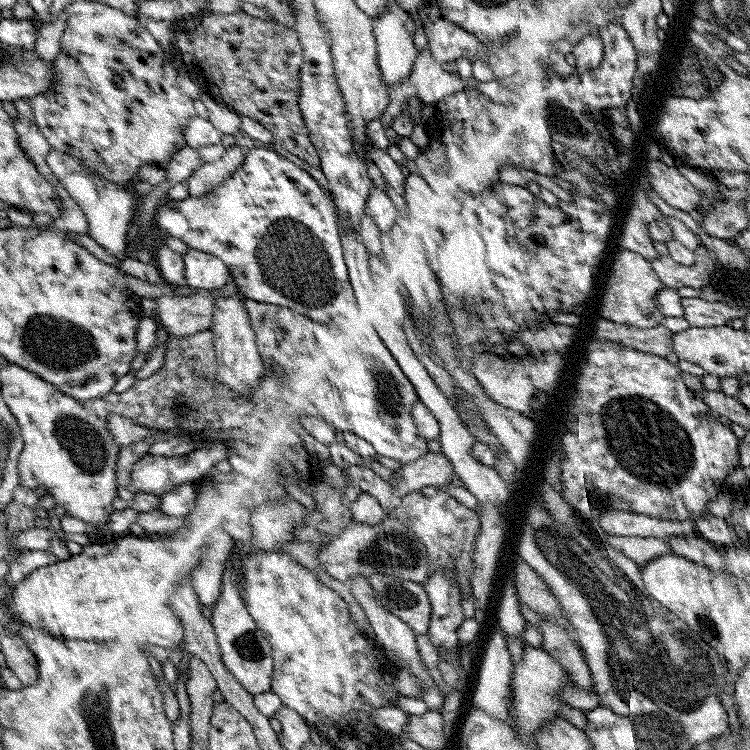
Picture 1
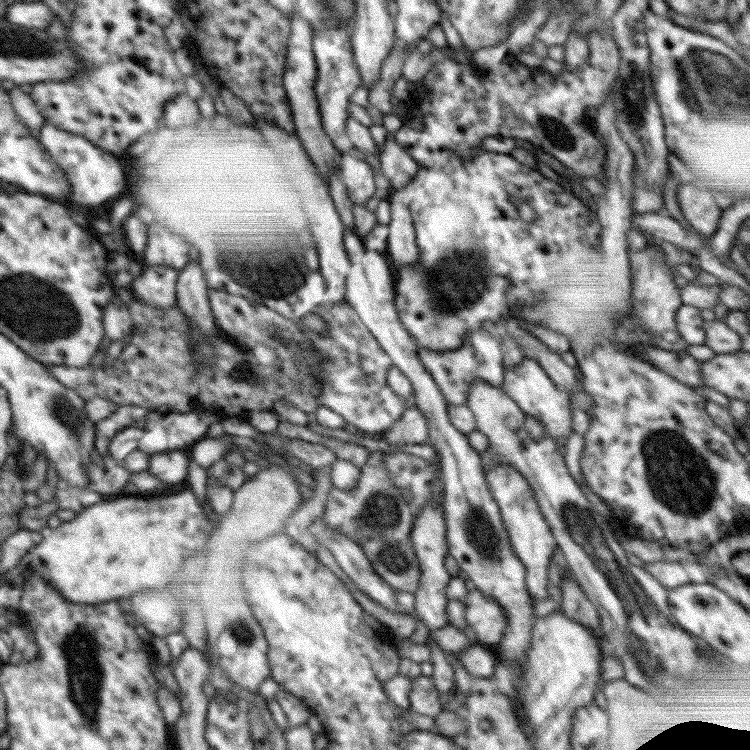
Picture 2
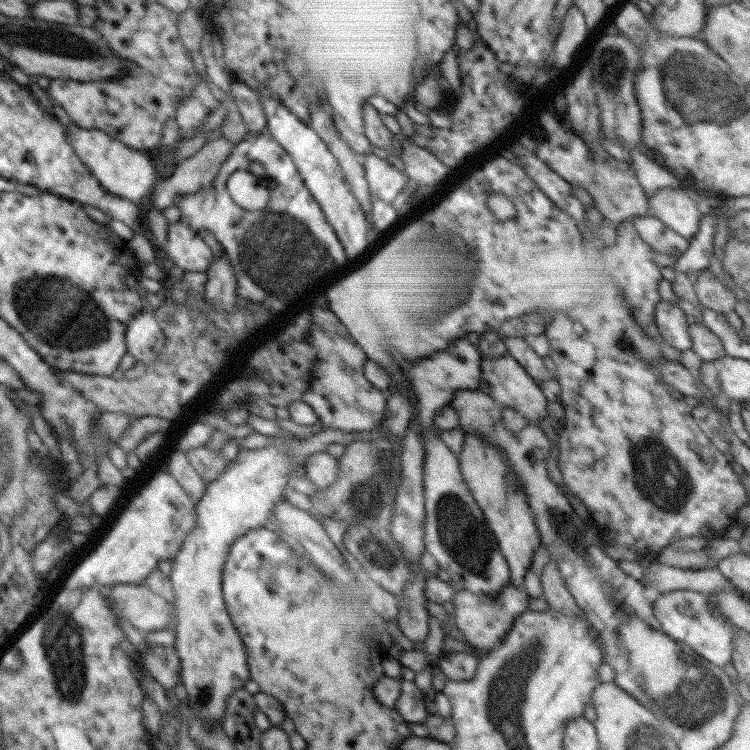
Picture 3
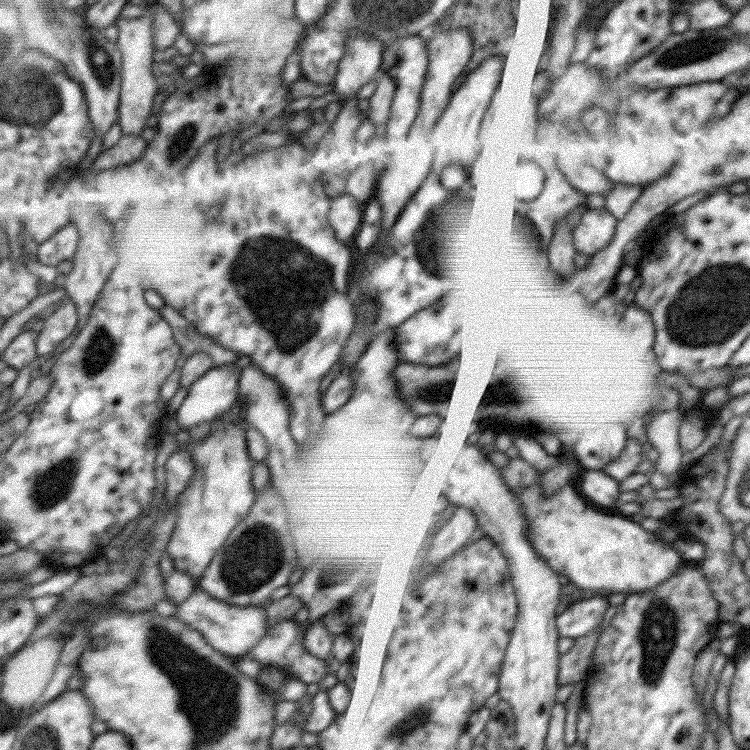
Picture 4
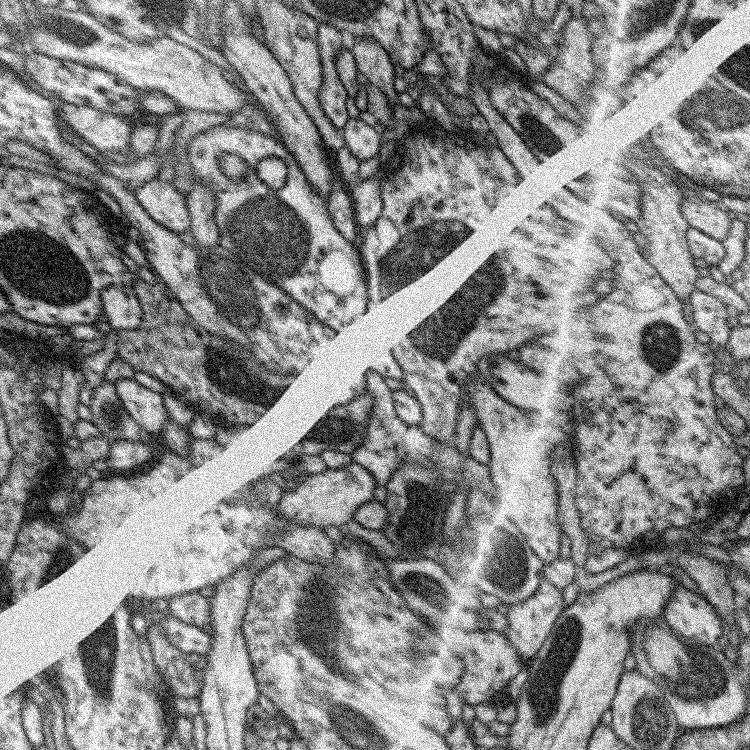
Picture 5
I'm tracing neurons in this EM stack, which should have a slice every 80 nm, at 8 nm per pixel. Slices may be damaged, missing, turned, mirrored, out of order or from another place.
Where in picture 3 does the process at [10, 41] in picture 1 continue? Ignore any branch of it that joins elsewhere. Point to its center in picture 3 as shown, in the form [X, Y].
[54, 11]

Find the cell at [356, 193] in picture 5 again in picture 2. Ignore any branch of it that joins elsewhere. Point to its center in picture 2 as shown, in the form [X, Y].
[399, 228]

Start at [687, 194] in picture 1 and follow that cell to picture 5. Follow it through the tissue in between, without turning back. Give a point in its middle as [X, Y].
[712, 221]

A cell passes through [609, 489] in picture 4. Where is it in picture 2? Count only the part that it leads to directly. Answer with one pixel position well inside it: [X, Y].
[172, 467]

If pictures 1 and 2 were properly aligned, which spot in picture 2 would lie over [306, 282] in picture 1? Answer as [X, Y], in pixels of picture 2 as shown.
[271, 270]

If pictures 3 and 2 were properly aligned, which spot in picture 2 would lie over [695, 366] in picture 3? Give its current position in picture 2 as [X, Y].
[710, 362]

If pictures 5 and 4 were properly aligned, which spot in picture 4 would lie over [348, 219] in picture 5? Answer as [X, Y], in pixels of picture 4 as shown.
[369, 223]

